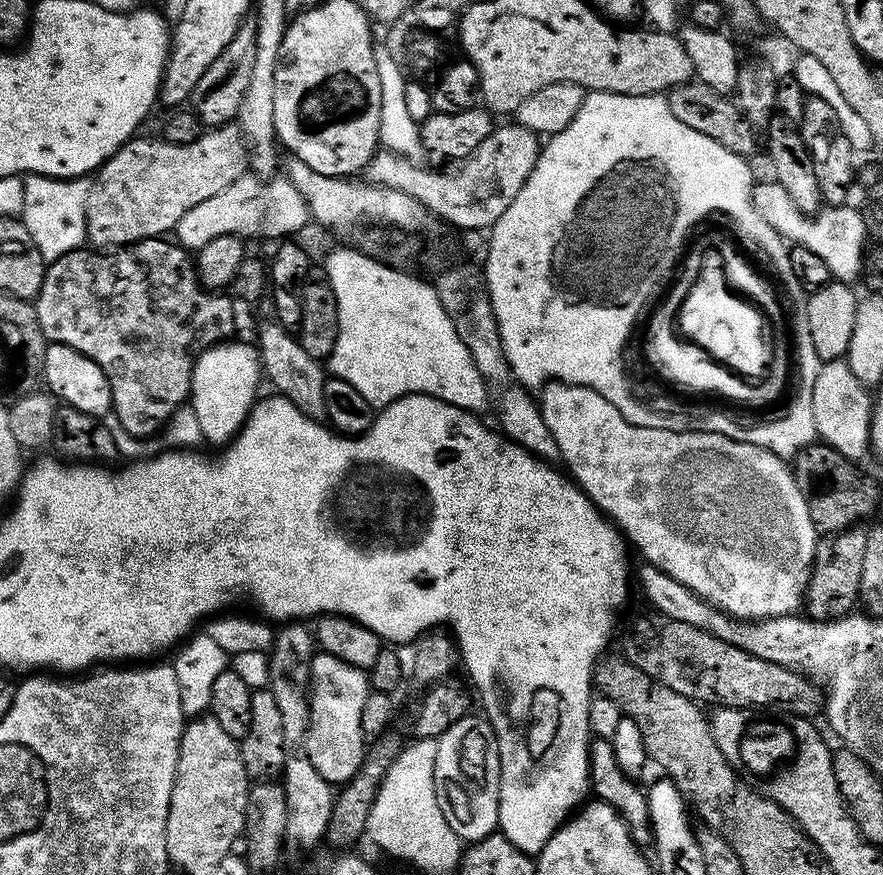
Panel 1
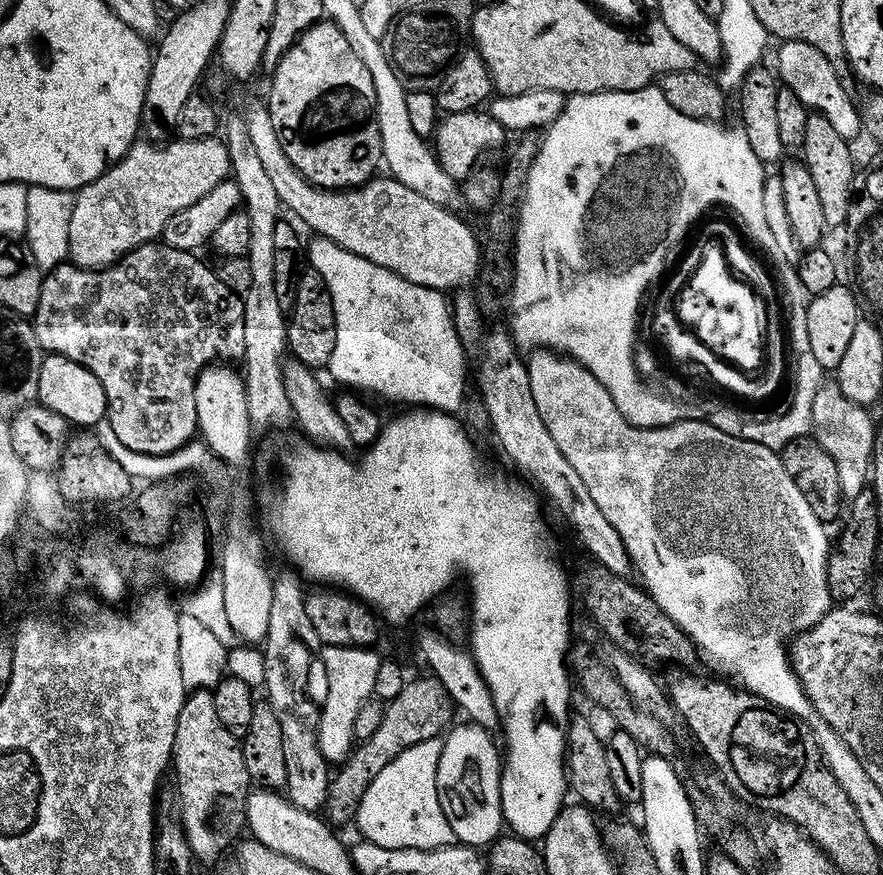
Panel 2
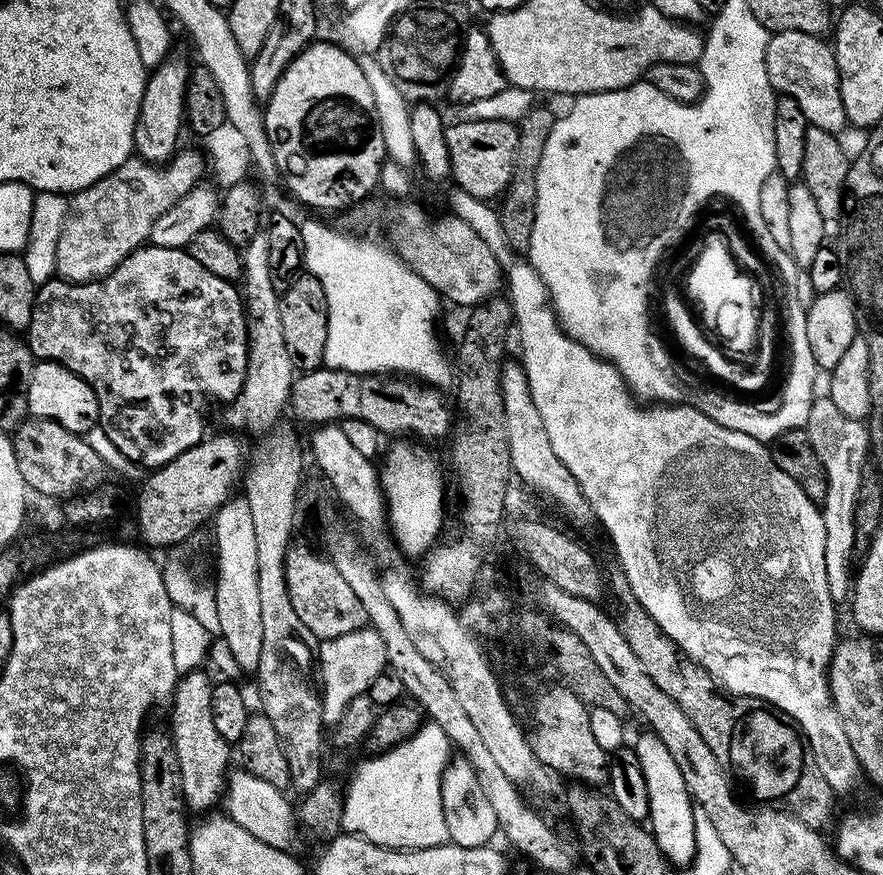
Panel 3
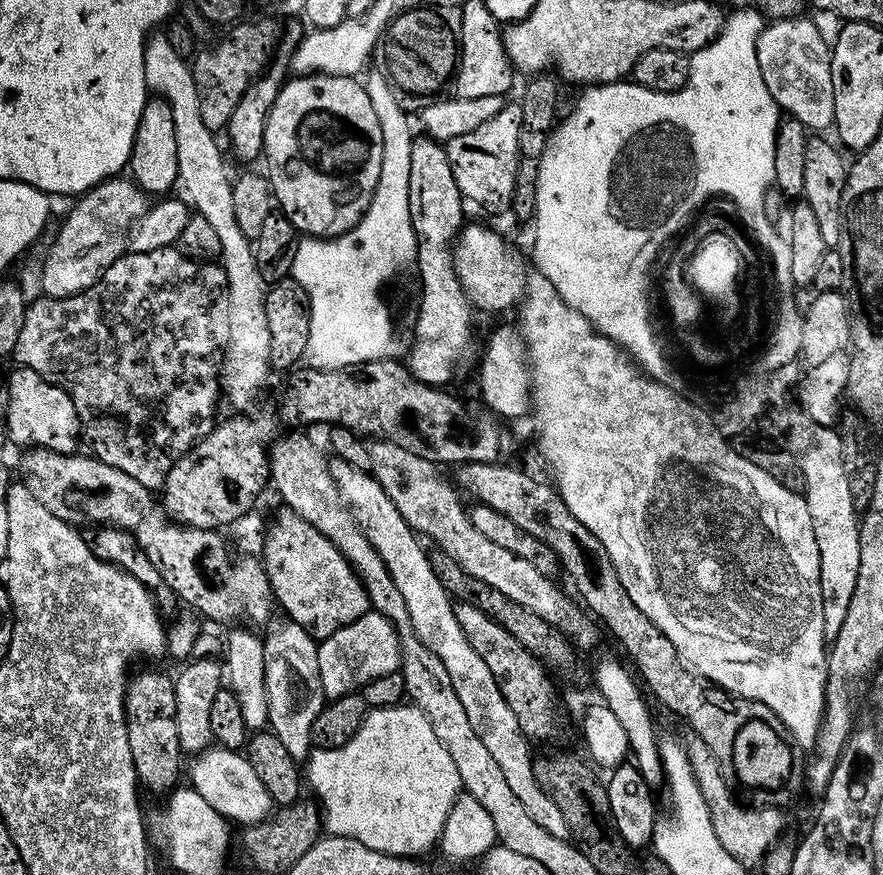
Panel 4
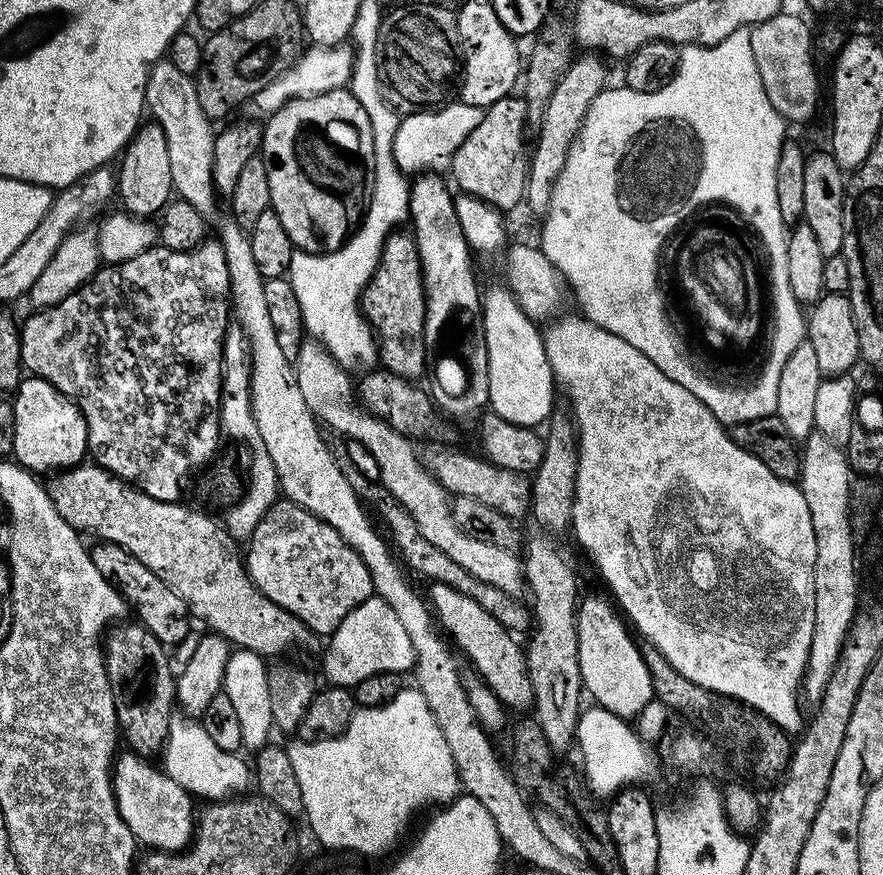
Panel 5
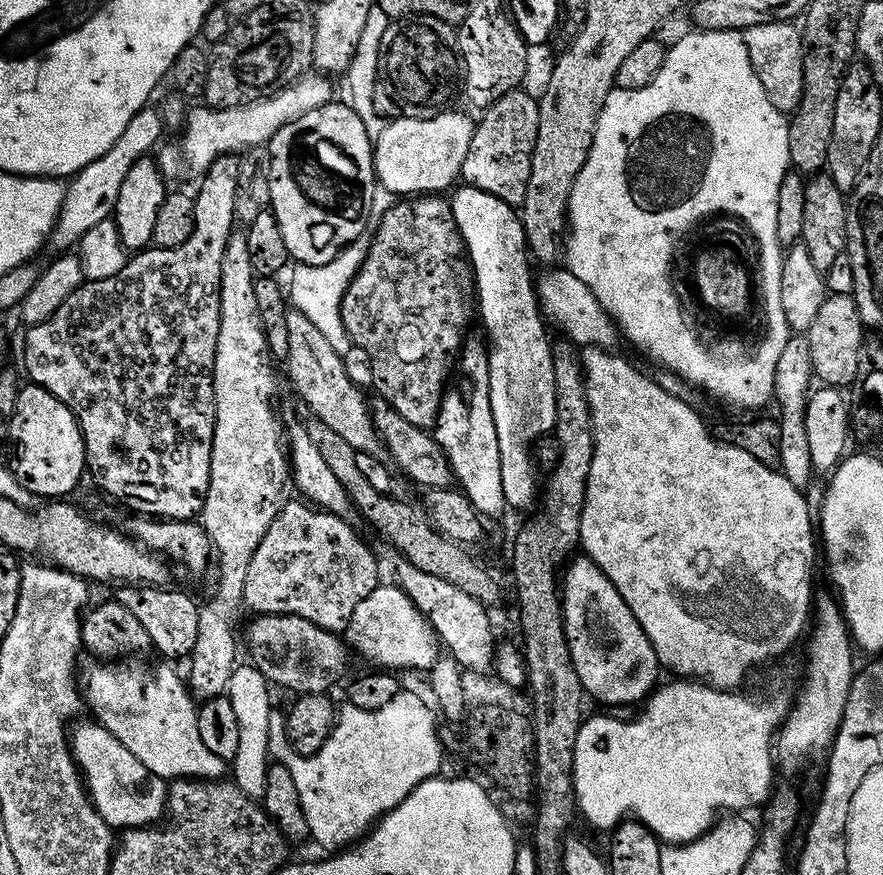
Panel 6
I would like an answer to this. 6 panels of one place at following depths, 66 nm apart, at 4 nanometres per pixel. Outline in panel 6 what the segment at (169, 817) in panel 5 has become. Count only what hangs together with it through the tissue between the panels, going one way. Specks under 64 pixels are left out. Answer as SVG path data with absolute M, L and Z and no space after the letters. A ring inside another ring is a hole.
M98 722L80 724L70 732L72 757L80 770L92 805L106 823L116 830L143 828L165 819L168 803L168 784L165 777L156 776L114 738Z

